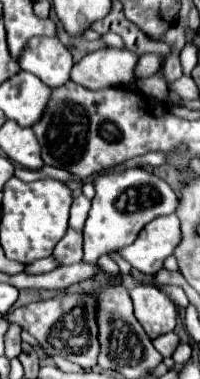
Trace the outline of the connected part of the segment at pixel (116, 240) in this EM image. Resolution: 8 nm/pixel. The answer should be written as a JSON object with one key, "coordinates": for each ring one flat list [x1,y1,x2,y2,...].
{"coordinates":[[131,167,125,171,99,171,93,177,95,197,85,223,83,261,95,263,99,255,113,253,123,245,135,241,139,231,159,215,171,215,177,207,175,191,161,177,143,167]]}

